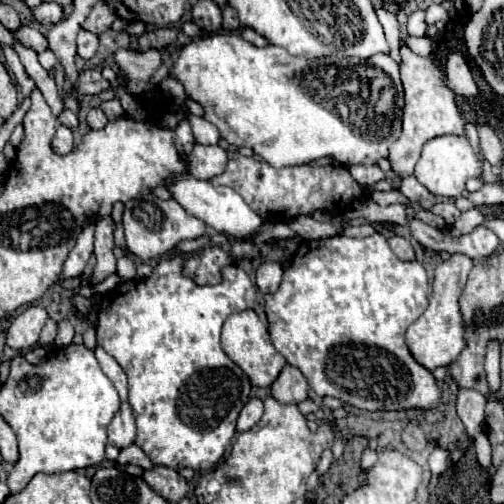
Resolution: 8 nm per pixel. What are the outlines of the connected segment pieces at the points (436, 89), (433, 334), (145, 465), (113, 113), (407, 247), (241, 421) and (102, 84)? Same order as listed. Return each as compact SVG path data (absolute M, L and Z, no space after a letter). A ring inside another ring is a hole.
M401 46L401 82L405 90L405 108L403 108L403 134L389 146L389 162L393 170L405 178L413 174L413 168L417 164L417 158L421 156L421 148L427 140L435 136L445 136L445 134L457 134L465 136L465 124L467 118L459 106L459 98L473 96L477 94L473 86L467 84L467 88L457 88L451 86L449 78L443 76L441 68L431 60L423 58L415 52L409 50L409 46ZM465 90L465 92L461 92Z
M453 254L451 260L439 264L435 268L433 294L429 298L429 306L419 316L419 320L413 322L407 330L407 346L411 354L417 358L417 362L421 362L427 370L449 366L465 348L465 326L459 310L459 296L463 292L463 286L467 282L467 274L471 268L473 268L471 258L465 258L463 254Z
M131 444L131 446L127 446L127 448L123 448L121 450L121 454L119 454L119 458L117 458L117 464L135 464L135 466L141 466L143 470L151 470L153 468L153 462L149 460L149 456L137 446L137 444Z
M105 100L105 102L101 102L101 106L99 106L103 112L105 112L105 116L109 118L109 120L115 120L115 118L119 118L119 116L123 116L125 112L123 112L123 108L121 108L121 104L119 104L119 100Z
M393 236L393 238L389 238L389 246L391 246L391 250L395 252L395 256L397 256L399 260L405 260L405 262L415 260L415 252L413 252L409 240L405 240L403 236Z
M251 398L243 410L239 412L239 418L237 418L237 432L245 432L245 430L251 430L259 420L261 420L261 414L263 414L263 402L259 398Z
M83 70L73 88L77 94L99 94L101 90L109 90L109 82L103 80L99 70Z

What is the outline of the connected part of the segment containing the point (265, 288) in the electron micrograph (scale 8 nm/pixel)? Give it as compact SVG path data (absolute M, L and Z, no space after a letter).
M265 262L257 268L257 288L261 294L273 294L279 290L283 278L283 268L277 262Z

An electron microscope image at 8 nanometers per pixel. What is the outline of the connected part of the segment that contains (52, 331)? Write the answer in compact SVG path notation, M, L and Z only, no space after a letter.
M49 318L49 322L43 326L43 330L41 330L41 336L39 336L39 344L41 346L49 346L51 342L53 342L53 338L55 338L55 334L57 334L57 324Z

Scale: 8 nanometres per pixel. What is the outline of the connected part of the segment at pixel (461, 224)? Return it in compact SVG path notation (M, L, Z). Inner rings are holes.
M473 208L473 210L469 210L469 212L463 212L461 214L461 218L453 224L461 234L469 234L473 228L477 228L479 224L483 224L483 214L477 210L477 208Z

